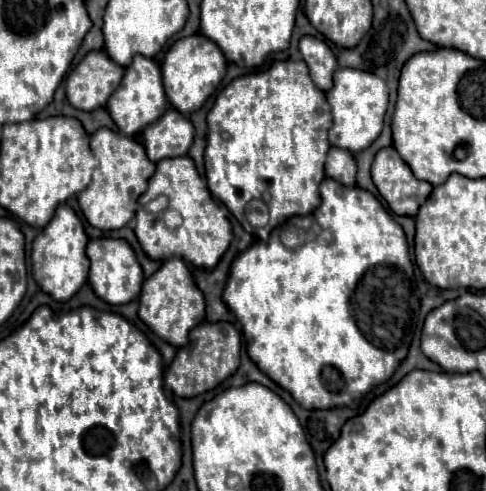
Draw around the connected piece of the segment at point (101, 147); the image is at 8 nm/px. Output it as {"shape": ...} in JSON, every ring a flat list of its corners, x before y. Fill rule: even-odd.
{"shape":[[107,127,97,129,91,135,91,151,97,159,97,173,93,177,93,183,79,193,79,205,85,219,93,227,103,231,121,229,135,217,139,209,139,197,147,191,149,179,155,173,155,163,147,159,141,143]]}

